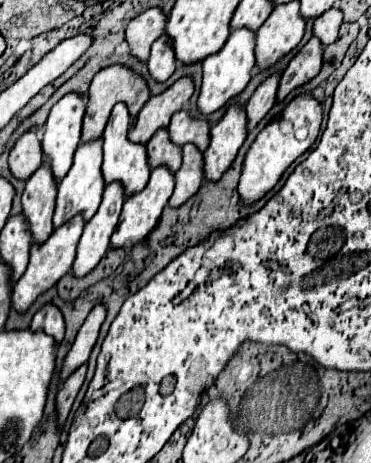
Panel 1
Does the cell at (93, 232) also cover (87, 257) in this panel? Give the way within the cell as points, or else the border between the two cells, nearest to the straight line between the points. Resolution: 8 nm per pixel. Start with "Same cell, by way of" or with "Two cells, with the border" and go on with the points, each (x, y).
Same cell, by way of (88, 243)

